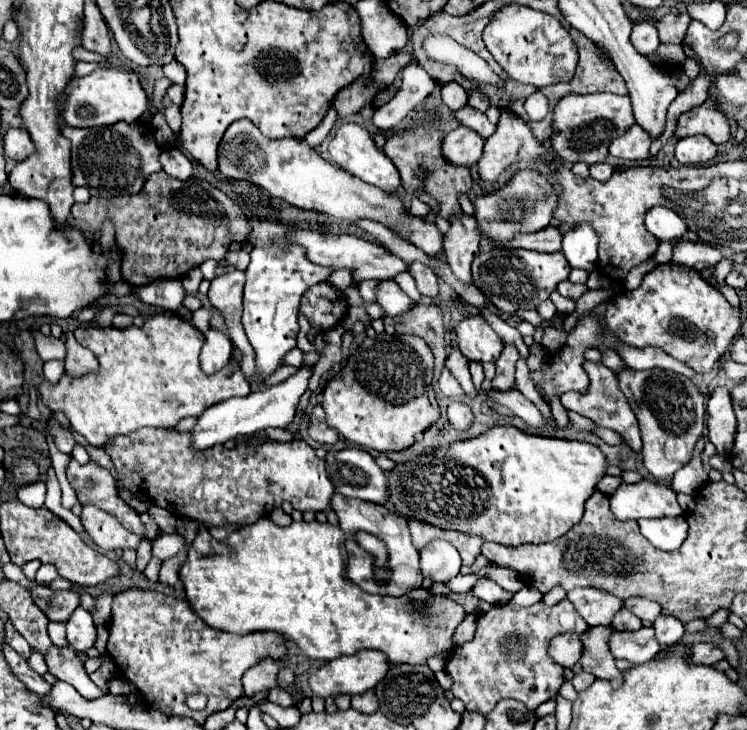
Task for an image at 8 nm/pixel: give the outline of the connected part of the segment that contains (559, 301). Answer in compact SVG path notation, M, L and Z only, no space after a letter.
M557 291L551 295L551 301L555 303L555 307L557 307L557 313L561 313L561 315L571 315L571 313L575 311L575 301L561 297Z

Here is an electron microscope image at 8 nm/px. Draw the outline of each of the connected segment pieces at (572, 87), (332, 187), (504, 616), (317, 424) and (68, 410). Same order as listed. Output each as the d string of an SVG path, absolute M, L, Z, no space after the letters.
M569 27L569 35L577 45L579 51L579 63L577 63L577 77L569 83L559 83L559 85L549 85L539 89L547 101L549 109L563 97L569 94L595 94L595 93L614 93L627 95L627 87L619 71L615 71L613 65L607 65L603 59L597 55L597 47L591 39L587 39L583 33L577 29Z
M237 119L227 127L219 145L219 171L229 179L245 179L261 185L273 197L279 197L299 209L321 211L347 223L355 223L357 219L377 221L427 255L443 251L443 233L437 225L427 223L421 217L411 217L395 193L389 195L383 189L371 187L355 175L331 165L315 153L305 139L269 139L261 135L249 119Z
M563 599L549 607L543 601L519 607L513 603L495 605L477 619L475 637L469 643L455 647L445 671L453 677L453 695L465 703L467 711L491 713L501 699L521 701L529 711L553 699L563 685L563 667L547 655L549 641L561 633L583 633L587 623L579 617L573 603Z
M315 405L313 409L313 415L311 415L311 425L309 425L309 435L319 441L319 443L337 443L339 439L339 433L335 429L331 429L325 421L325 411L321 405Z
M161 313L155 317L147 317L143 327L127 327L127 329L93 329L93 327L79 327L75 329L75 339L93 351L99 361L99 371L91 375L81 375L81 377L69 377L67 373L57 381L43 381L39 385L39 393L43 403L53 411L65 413L69 419L71 427L81 433L87 443L93 447L103 447L109 437L113 435L127 435L131 431L143 429L143 427L175 427L179 419L183 417L199 417L207 407L221 403L231 397L245 397L251 393L249 383L245 381L243 373L239 367L227 365L215 375L205 375L199 365L199 353L203 347L203 337L201 333L177 317L175 313Z

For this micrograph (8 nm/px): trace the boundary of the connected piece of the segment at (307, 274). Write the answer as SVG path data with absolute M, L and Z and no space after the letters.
M275 243L255 245L251 251L251 263L245 271L245 297L243 297L243 327L247 339L257 355L257 373L259 379L267 379L279 369L281 357L297 345L297 313L301 295L315 283L327 281L332 269L311 263L297 243L287 243L279 247Z

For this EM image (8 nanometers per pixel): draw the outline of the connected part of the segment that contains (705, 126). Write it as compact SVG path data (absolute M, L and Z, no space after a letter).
M707 97L707 101L677 119L675 137L683 139L689 135L707 135L715 145L725 145L731 139L731 127L727 115L719 109L717 101Z

